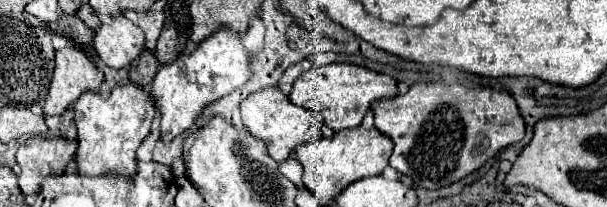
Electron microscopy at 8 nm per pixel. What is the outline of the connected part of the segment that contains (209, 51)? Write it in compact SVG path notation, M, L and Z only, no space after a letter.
M222 26L206 40L198 42L190 52L178 54L170 64L160 66L152 82L150 94L156 100L156 108L162 112L162 140L170 142L194 124L206 104L234 92L250 78L250 56L242 44L242 36L232 28Z

